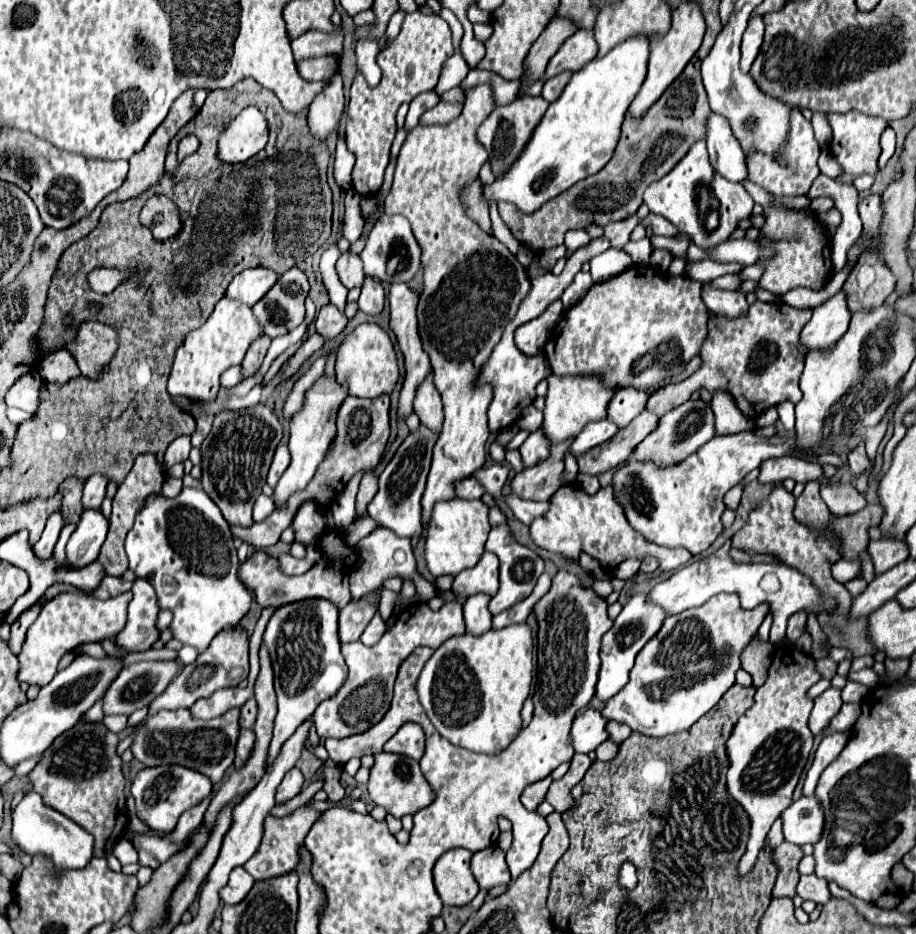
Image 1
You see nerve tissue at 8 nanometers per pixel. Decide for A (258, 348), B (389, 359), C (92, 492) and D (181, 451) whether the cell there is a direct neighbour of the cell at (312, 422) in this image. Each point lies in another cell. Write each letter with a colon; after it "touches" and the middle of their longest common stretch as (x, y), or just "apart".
A: apart
B: touches (343, 384)
C: apart
D: apart

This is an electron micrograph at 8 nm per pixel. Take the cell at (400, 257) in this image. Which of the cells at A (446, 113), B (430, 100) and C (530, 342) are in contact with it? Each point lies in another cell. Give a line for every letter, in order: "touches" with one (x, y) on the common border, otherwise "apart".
A: apart
B: apart
C: apart

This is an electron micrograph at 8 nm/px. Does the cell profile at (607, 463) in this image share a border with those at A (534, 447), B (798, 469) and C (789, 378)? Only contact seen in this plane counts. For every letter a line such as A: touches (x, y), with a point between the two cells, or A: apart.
A: apart
B: apart
C: touches (652, 411)

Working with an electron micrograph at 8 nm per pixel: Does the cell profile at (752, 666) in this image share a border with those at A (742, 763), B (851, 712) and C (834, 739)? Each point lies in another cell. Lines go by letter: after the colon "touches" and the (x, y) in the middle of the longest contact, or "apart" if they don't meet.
A: touches (768, 668)
B: apart
C: apart

